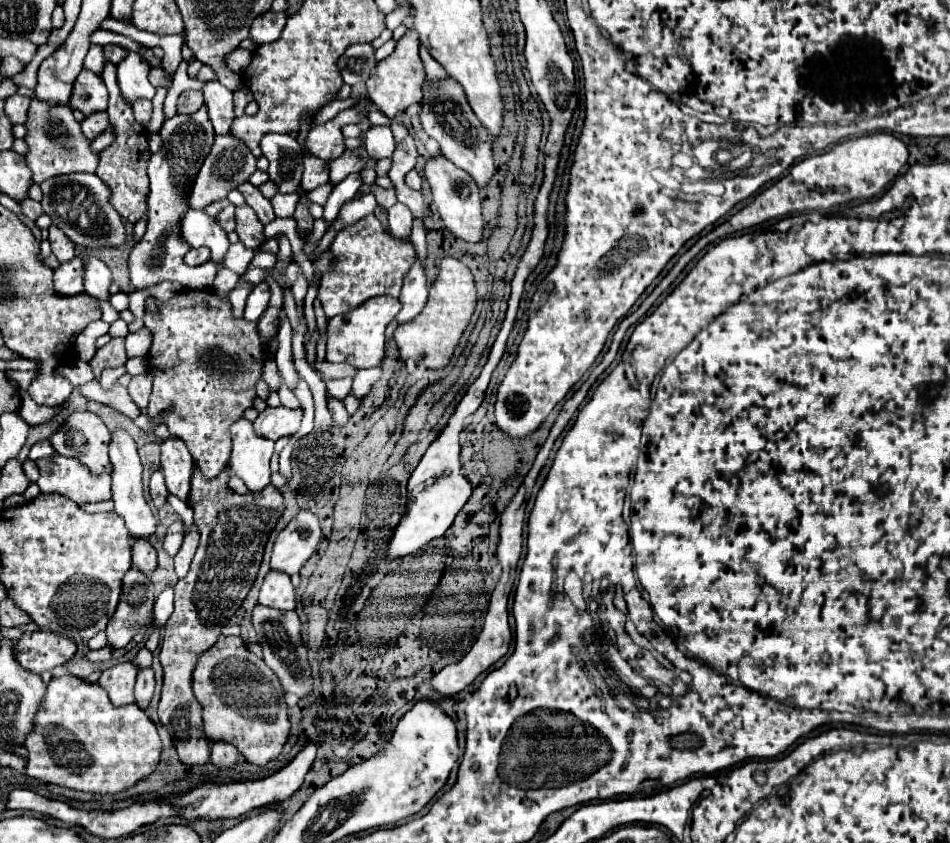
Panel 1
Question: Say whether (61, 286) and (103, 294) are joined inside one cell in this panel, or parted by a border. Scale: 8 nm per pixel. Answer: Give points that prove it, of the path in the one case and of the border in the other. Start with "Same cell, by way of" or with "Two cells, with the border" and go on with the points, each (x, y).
Two cells, with the border (78, 254), (85, 260), (85, 266), (83, 269), (85, 291)

